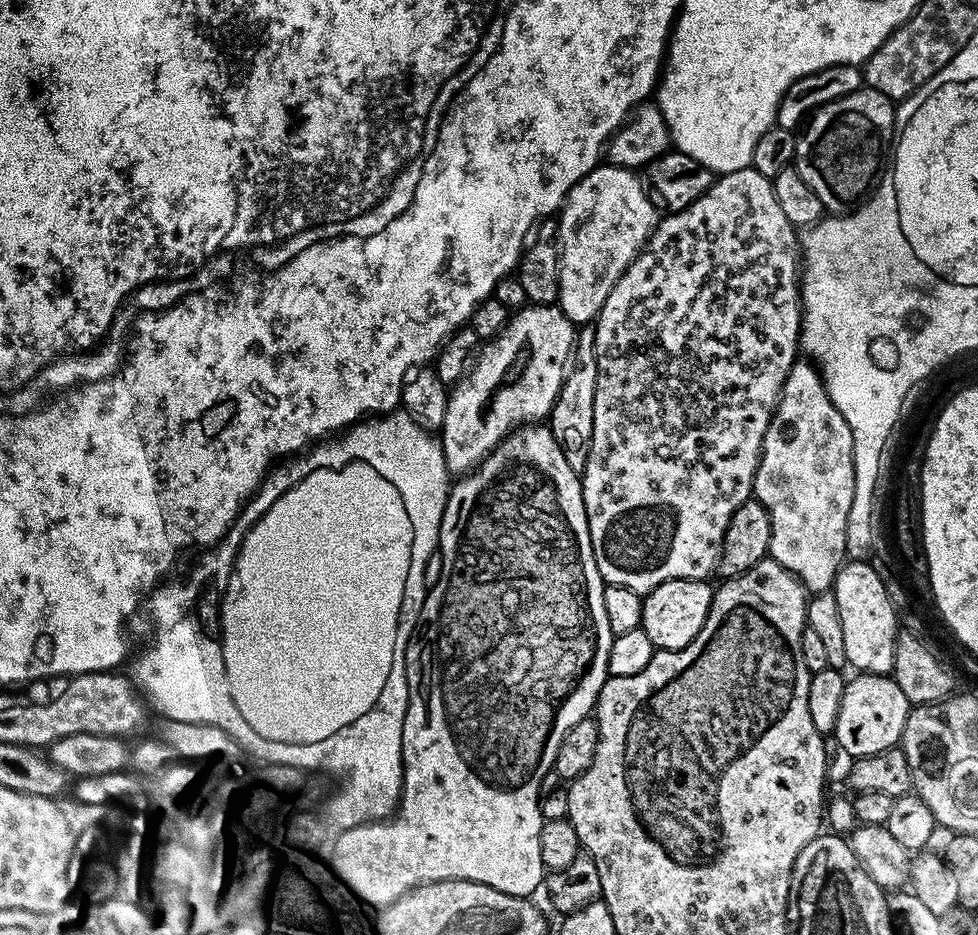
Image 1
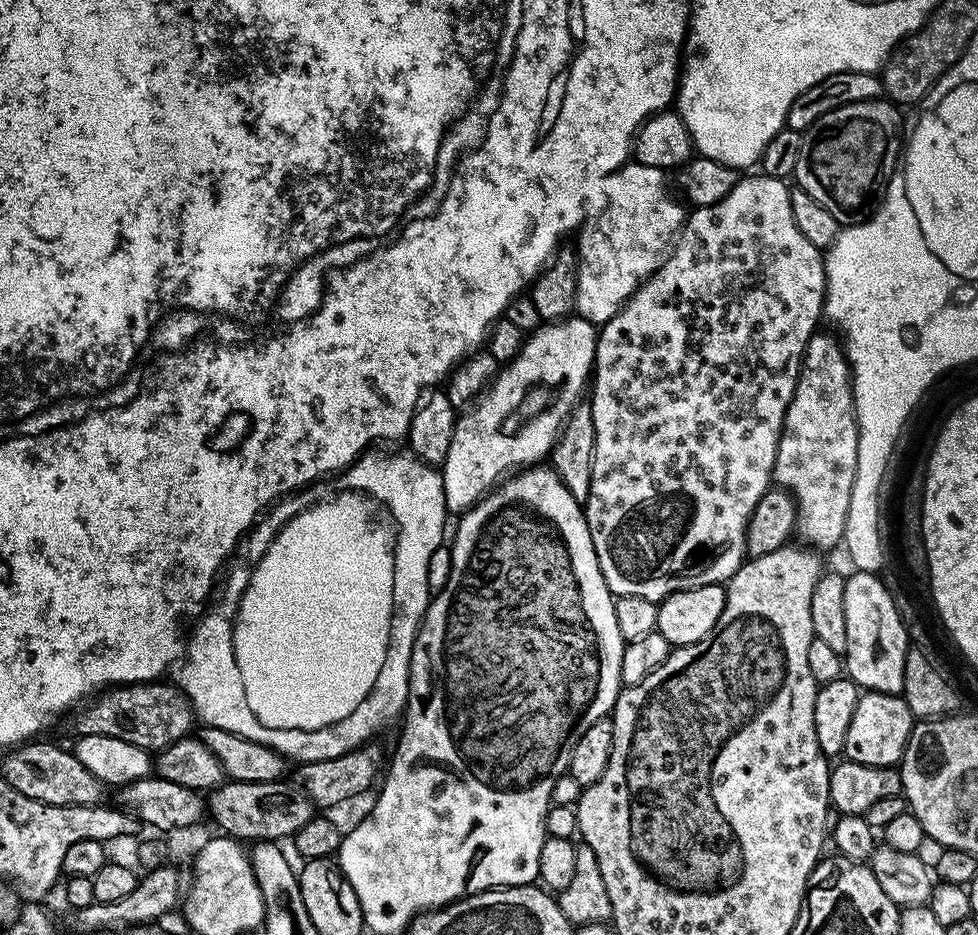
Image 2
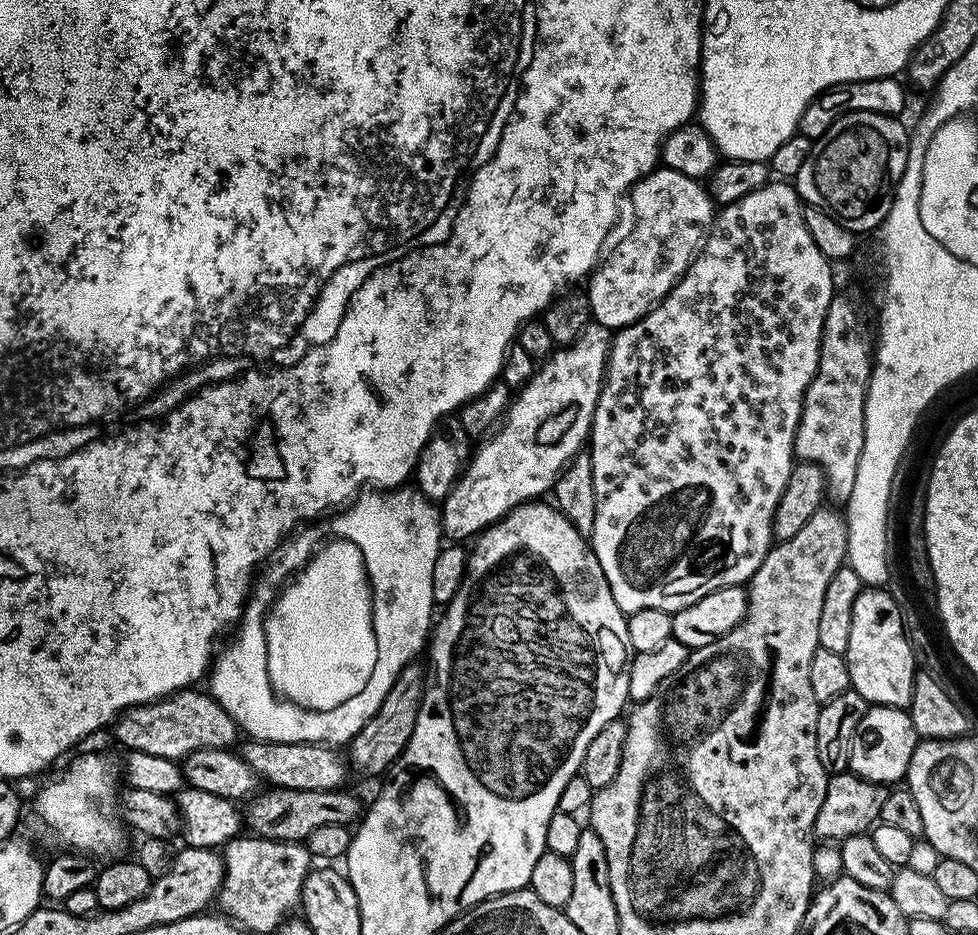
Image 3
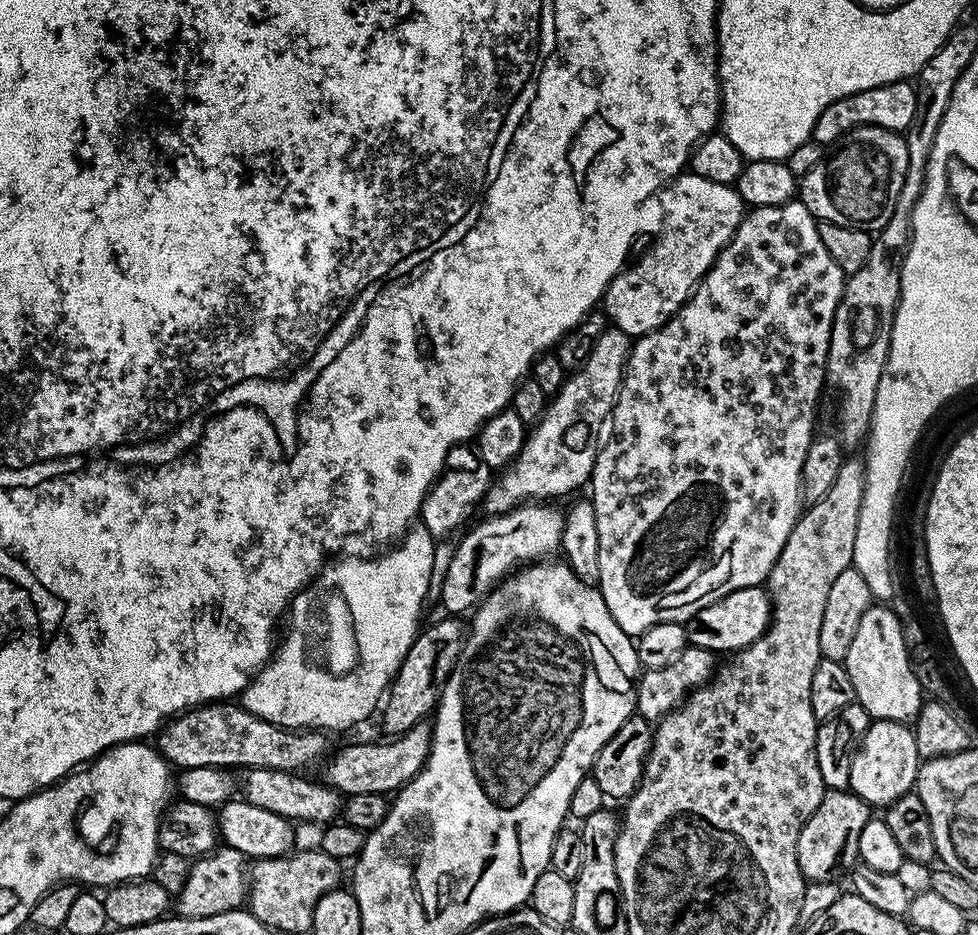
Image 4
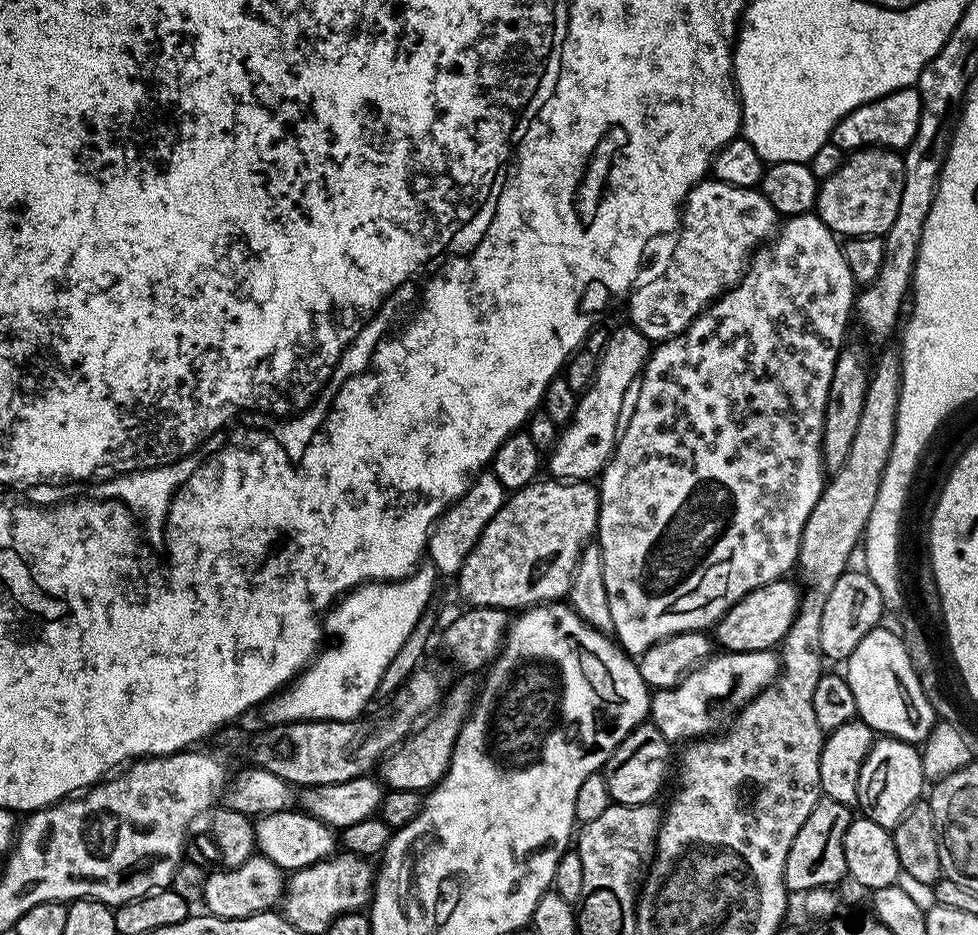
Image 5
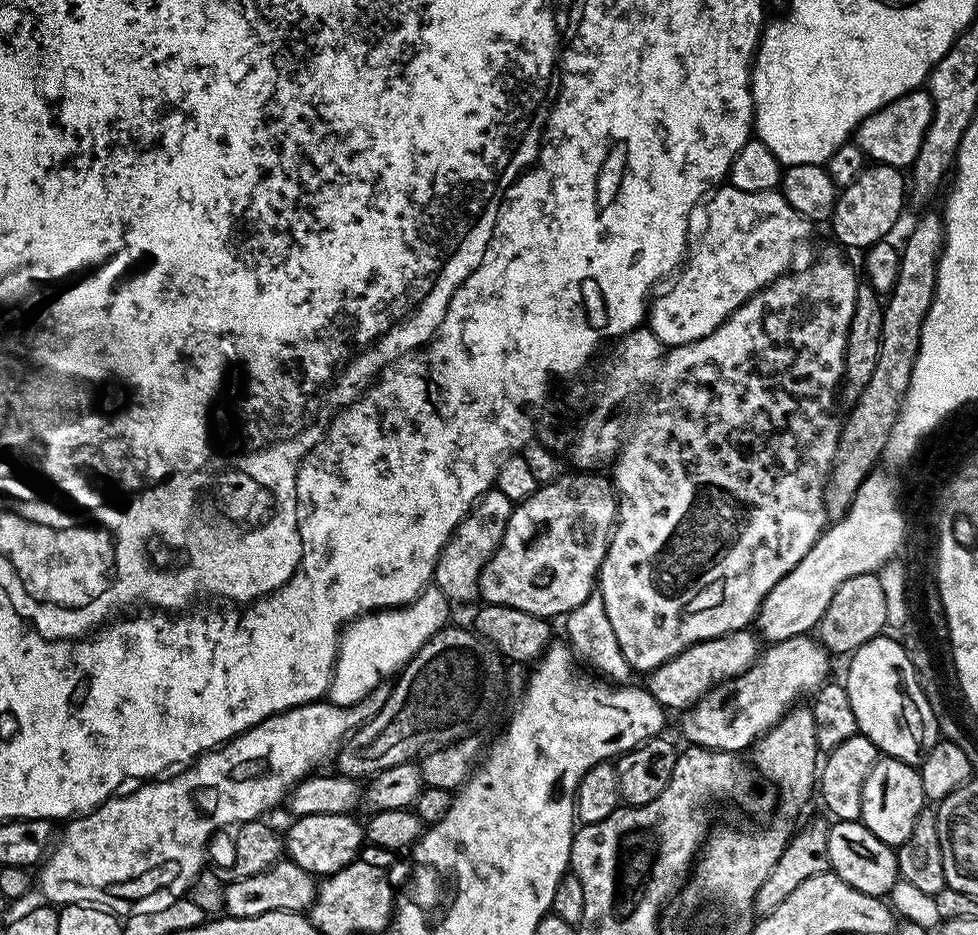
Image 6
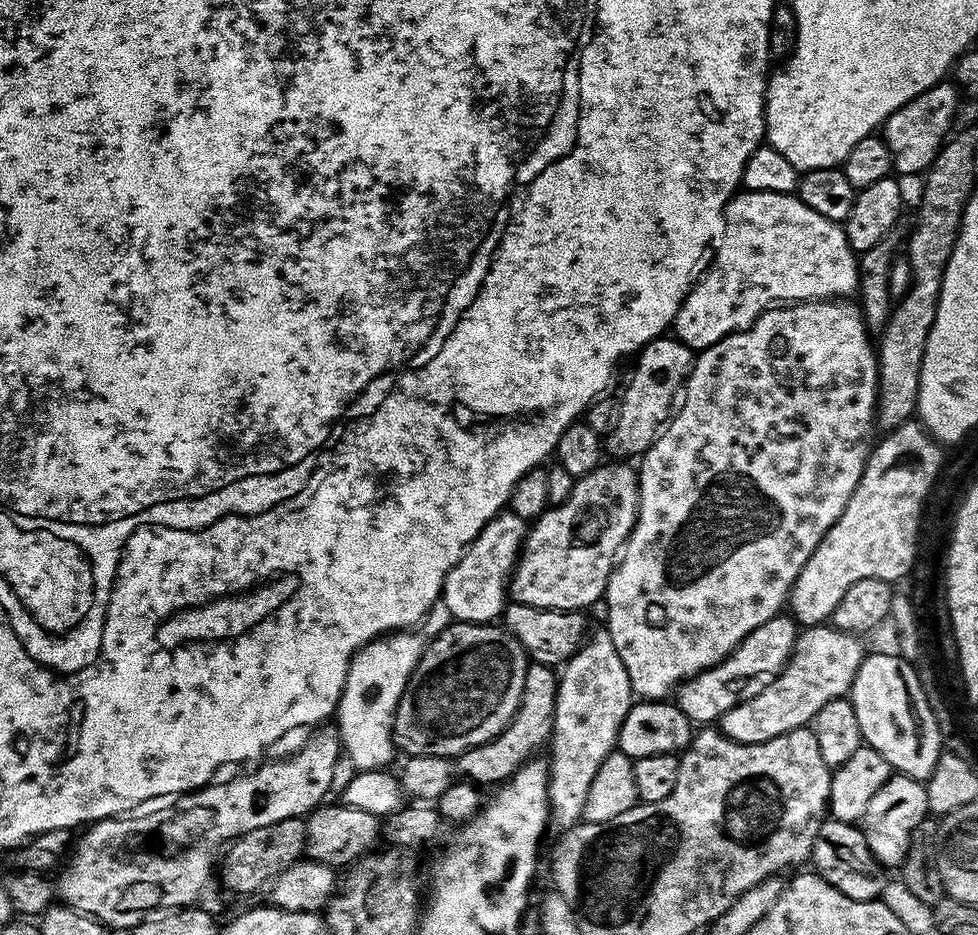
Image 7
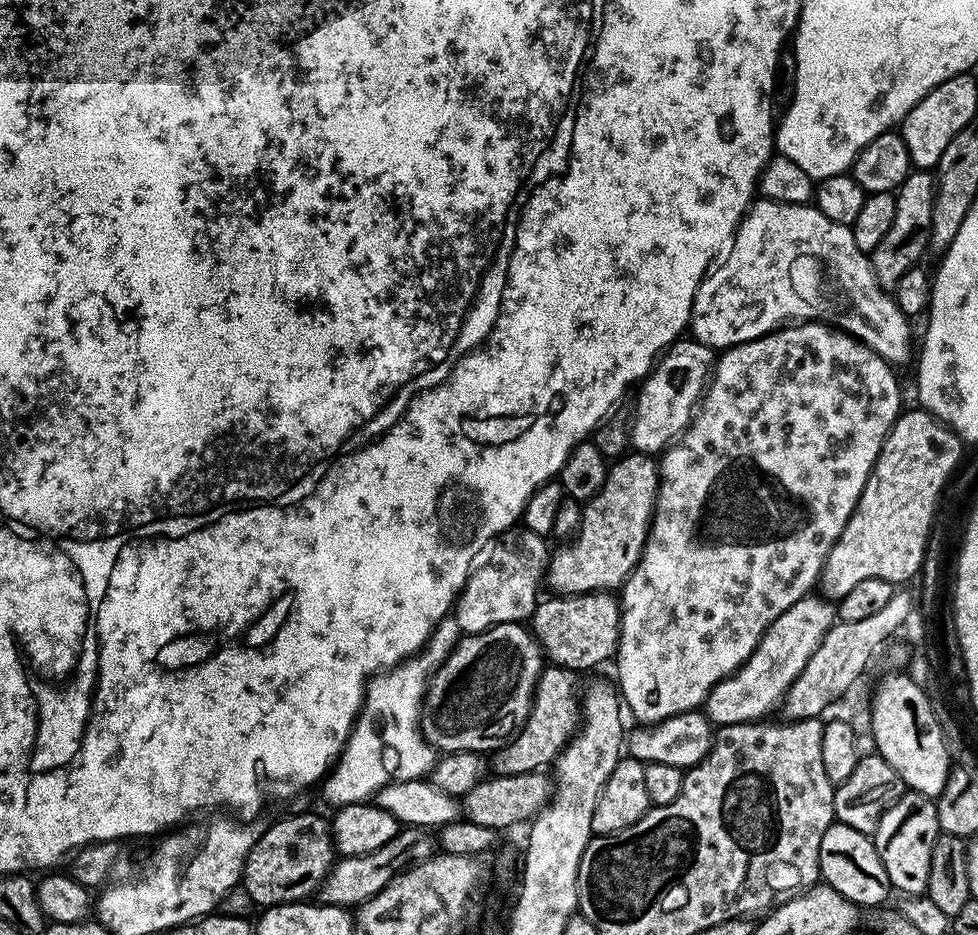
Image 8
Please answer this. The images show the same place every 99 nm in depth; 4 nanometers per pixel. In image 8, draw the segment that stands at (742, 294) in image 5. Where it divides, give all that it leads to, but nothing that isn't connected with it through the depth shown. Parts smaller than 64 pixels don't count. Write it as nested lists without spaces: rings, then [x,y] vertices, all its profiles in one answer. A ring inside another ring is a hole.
[[[796,322],[778,328],[757,340],[733,344],[715,357],[707,389],[691,422],[659,457],[660,488],[656,492],[656,507],[652,510],[652,525],[648,527],[640,561],[618,592],[620,641],[614,657],[614,680],[627,711],[628,708],[632,711],[636,722],[651,726],[671,716],[699,709],[708,697],[708,691],[741,668],[750,654],[754,654],[774,618],[790,610],[794,602],[817,587],[826,558],[851,518],[888,431],[902,411],[900,384],[892,372],[895,372],[893,365],[874,349],[853,340],[847,332],[819,322]]]

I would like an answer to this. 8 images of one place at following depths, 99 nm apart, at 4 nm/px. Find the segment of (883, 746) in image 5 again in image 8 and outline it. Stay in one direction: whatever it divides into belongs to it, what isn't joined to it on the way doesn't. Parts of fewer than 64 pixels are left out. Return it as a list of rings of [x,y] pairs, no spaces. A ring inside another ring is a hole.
[[[911,790],[894,802],[882,814],[874,833],[874,843],[882,866],[890,878],[893,889],[905,897],[923,896],[928,891],[930,874],[930,854],[934,854],[934,842],[941,834],[936,802],[931,796],[923,796]]]

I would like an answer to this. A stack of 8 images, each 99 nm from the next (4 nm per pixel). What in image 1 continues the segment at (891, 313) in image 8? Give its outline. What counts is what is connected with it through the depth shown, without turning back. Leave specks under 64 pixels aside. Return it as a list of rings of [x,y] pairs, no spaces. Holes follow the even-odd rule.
[[[607,162],[601,163],[593,172],[586,174],[578,183],[568,191],[568,196],[564,199],[564,206],[558,213],[558,247],[560,250],[560,298],[558,307],[564,311],[566,318],[570,318],[570,322],[577,326],[588,326],[595,321],[600,315],[602,306],[606,302],[606,298],[610,294],[610,290],[614,290],[614,286],[618,282],[618,278],[630,266],[630,262],[634,262],[634,258],[642,251],[648,237],[652,235],[658,223],[658,209],[652,202],[651,195],[646,187],[645,181],[640,180],[635,171],[630,168],[619,168]]]

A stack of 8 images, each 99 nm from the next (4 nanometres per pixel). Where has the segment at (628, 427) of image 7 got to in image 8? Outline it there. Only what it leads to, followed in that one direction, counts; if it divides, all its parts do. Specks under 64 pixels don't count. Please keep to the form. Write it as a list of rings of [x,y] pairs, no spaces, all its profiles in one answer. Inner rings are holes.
[[[691,338],[668,345],[639,385],[636,413],[630,416],[631,447],[645,454],[660,454],[688,427],[707,389],[714,367],[714,349]]]

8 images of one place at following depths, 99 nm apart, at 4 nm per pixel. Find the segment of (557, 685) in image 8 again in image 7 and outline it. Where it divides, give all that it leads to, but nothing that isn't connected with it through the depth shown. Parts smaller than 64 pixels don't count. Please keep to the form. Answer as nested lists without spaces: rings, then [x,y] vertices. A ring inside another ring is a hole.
[[[529,663],[522,698],[514,718],[502,734],[482,746],[474,746],[461,756],[455,757],[454,768],[465,781],[476,786],[492,784],[498,786],[514,775],[519,768],[533,759],[540,747],[549,743],[552,734],[552,719],[556,705],[556,682],[558,676],[547,664]],[[461,772],[461,774],[460,774]]]

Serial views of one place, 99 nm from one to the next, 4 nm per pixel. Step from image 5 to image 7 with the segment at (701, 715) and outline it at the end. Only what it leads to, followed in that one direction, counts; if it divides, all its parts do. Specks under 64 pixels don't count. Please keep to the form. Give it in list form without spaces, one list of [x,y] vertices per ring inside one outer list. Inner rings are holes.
[[[827,623],[808,626],[796,637],[796,647],[792,650],[792,656],[788,659],[788,665],[782,671],[777,672],[775,677],[767,681],[761,692],[756,692],[752,697],[741,699],[726,714],[720,717],[718,727],[725,732],[731,740],[737,740],[743,744],[761,744],[770,738],[778,738],[790,730],[811,725],[814,714],[839,696],[849,695],[854,678],[858,674],[858,666],[863,662],[866,649],[863,648],[861,637],[853,636],[850,632],[840,632],[837,628]]]

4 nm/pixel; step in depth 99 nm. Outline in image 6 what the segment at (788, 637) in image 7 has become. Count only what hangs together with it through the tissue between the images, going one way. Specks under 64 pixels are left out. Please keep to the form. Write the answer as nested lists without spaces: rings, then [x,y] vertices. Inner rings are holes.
[[[739,628],[736,632],[727,632],[718,638],[698,642],[674,658],[662,662],[662,666],[647,673],[646,690],[666,710],[687,710],[698,703],[711,688],[742,675],[751,664],[756,663],[761,652],[762,644],[757,633],[748,628]]]

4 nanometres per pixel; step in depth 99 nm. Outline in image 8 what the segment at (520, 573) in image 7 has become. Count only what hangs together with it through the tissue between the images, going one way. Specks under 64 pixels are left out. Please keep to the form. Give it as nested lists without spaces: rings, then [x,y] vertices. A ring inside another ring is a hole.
[[[633,451],[619,457],[609,467],[600,493],[583,505],[580,529],[574,538],[561,543],[564,545],[551,553],[547,587],[552,587],[551,591],[561,596],[619,589],[640,561],[659,488],[658,464],[651,455]]]

